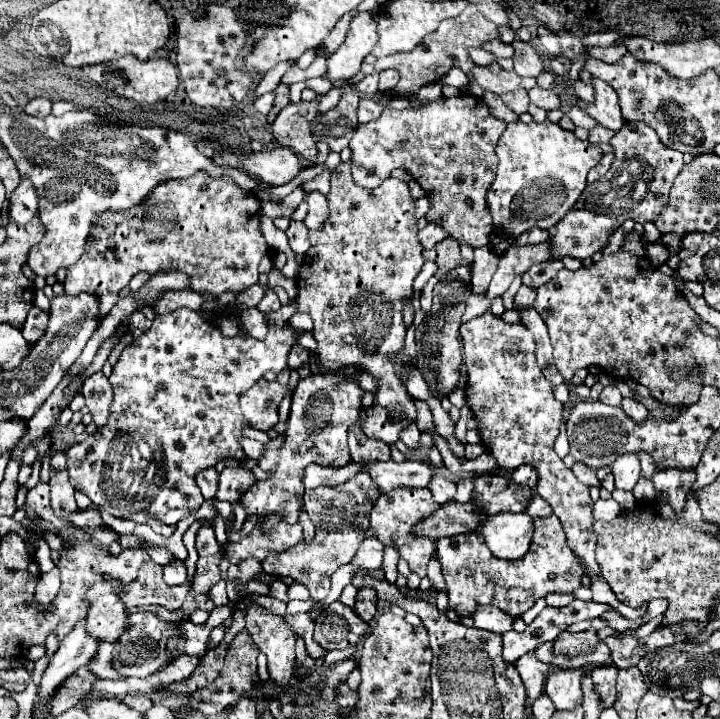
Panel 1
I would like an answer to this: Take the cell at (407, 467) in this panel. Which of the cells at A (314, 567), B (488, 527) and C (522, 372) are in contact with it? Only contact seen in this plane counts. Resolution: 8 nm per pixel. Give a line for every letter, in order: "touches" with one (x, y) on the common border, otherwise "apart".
A: touches (372, 478)
B: apart
C: apart

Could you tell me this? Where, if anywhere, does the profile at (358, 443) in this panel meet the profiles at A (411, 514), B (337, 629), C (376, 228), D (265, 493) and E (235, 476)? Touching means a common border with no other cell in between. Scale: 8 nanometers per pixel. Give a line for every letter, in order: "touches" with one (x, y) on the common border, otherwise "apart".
A: apart
B: apart
C: touches (373, 438)
D: touches (347, 443)
E: apart

